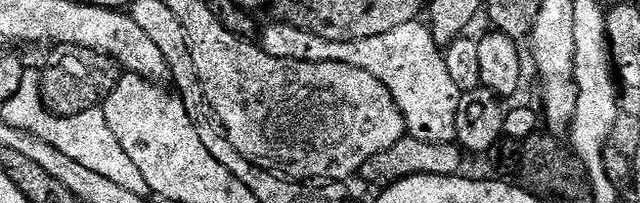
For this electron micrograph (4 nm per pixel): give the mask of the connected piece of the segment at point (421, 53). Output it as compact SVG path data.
M282 20L273 23L265 30L263 27L258 38L260 49L270 56L293 58L299 62L341 62L362 68L386 84L394 104L398 104L404 117L407 137L431 142L456 142L458 100L462 92L446 69L442 46L435 42L431 29L423 21L398 24L390 28L390 32L382 32L382 36L353 42L322 40L322 36L314 32L294 28Z

